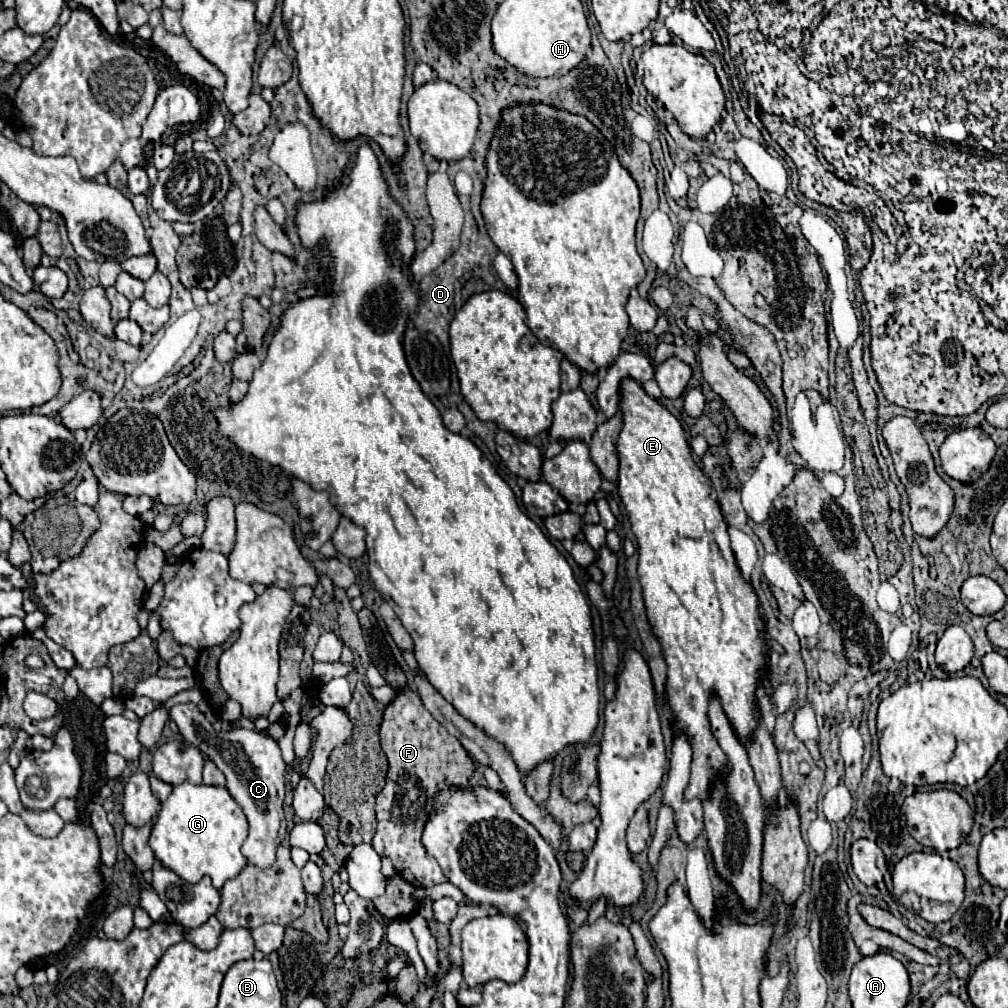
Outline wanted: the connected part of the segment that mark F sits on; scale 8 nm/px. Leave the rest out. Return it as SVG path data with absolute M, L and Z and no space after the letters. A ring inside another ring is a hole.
M412 689L398 691L396 699L386 707L380 725L380 743L384 755L388 757L388 773L382 793L376 797L378 827L372 839L372 847L380 857L390 857L394 869L408 883L416 887L440 885L446 881L446 877L442 875L436 859L428 857L420 837L424 825L428 823L430 811L434 809L434 793L450 787L470 787L476 763L460 745L460 741L448 735L448 731L430 713L426 713L418 693ZM426 717L428 725L418 725L420 721L426 721Z

